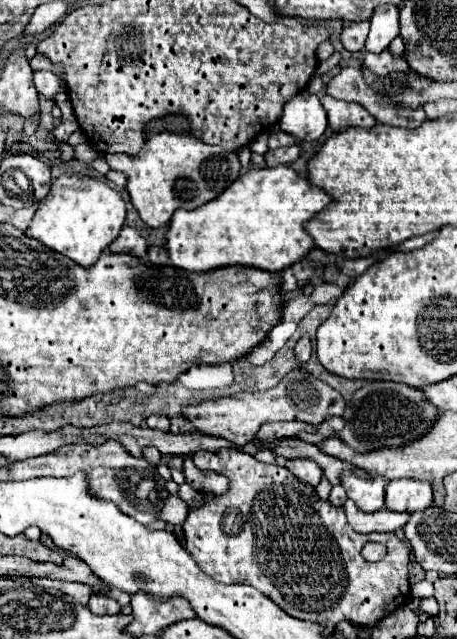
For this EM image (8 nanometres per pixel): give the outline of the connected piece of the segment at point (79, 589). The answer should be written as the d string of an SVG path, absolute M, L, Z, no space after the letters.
M35 577L31 579L33 583L41 585L41 587L53 587L53 589L61 589L63 593L71 595L75 601L79 601L81 605L87 605L93 589L89 585L83 585L83 583L67 583L67 581L51 581L51 579L41 579L41 577Z

